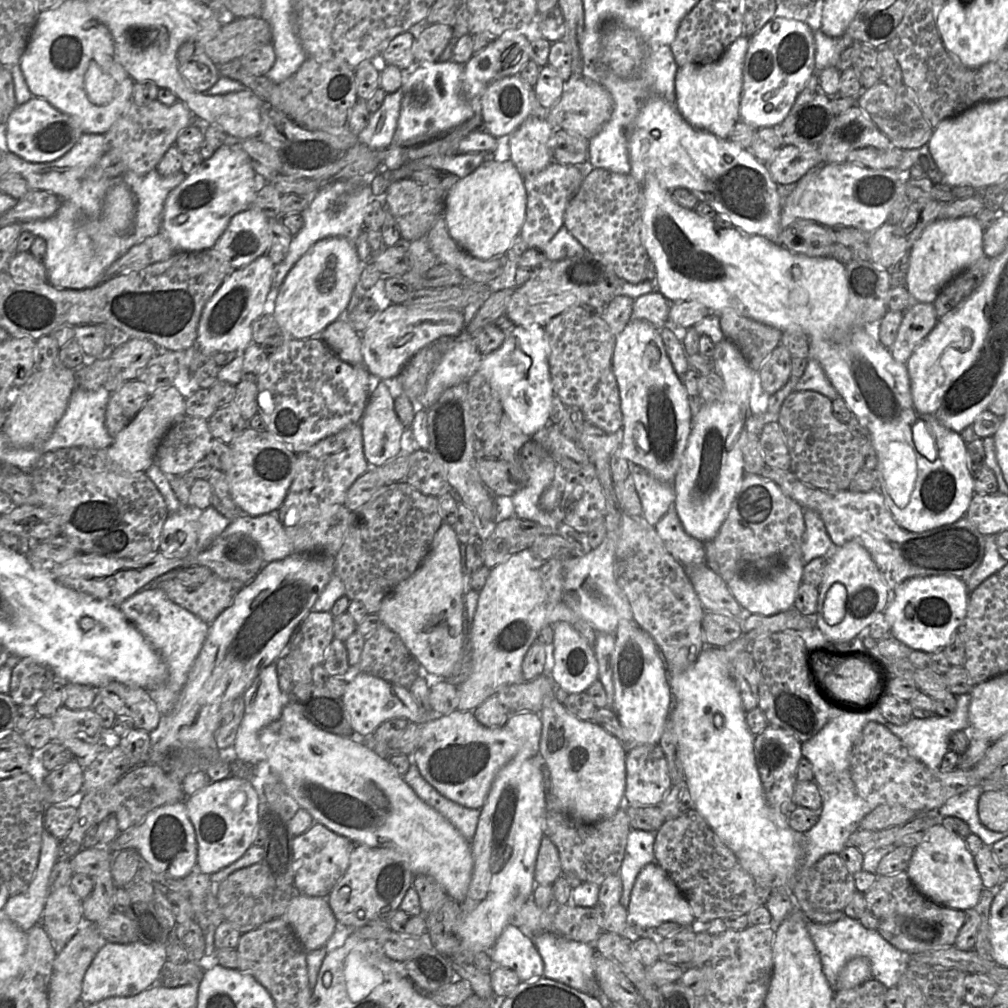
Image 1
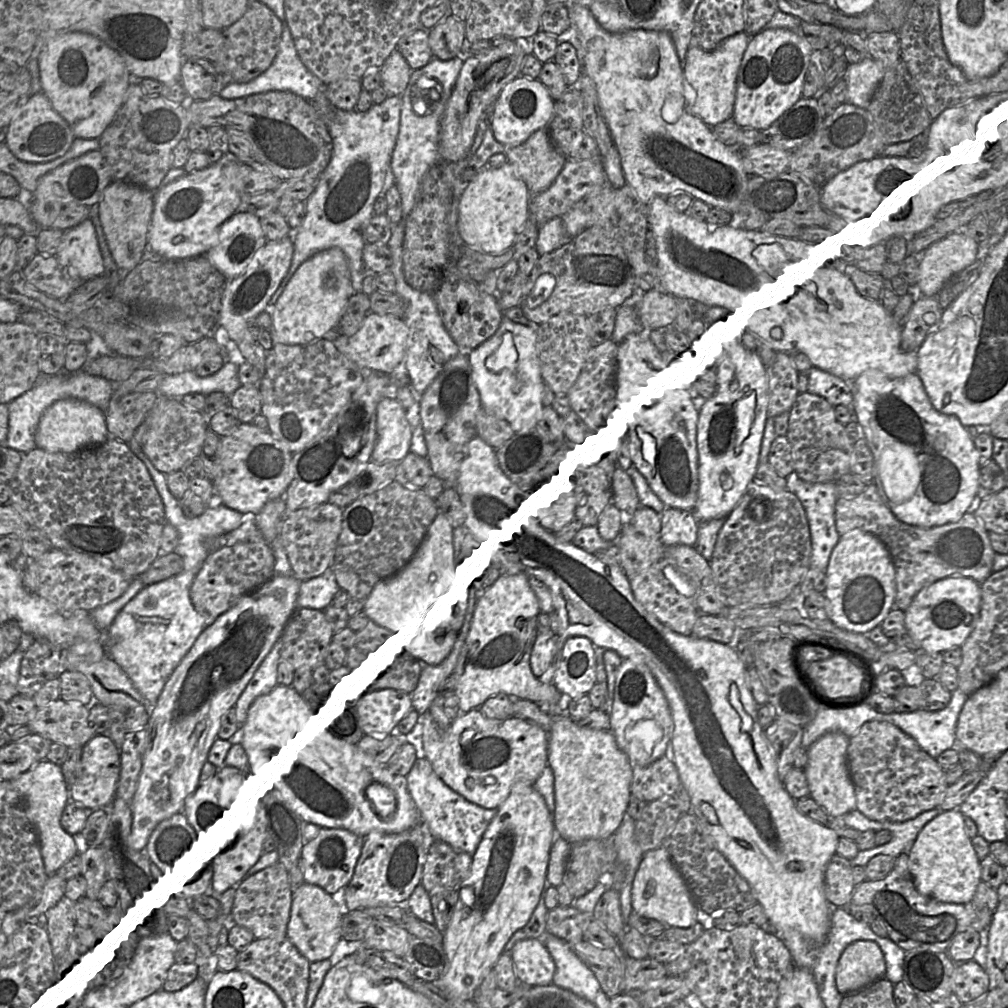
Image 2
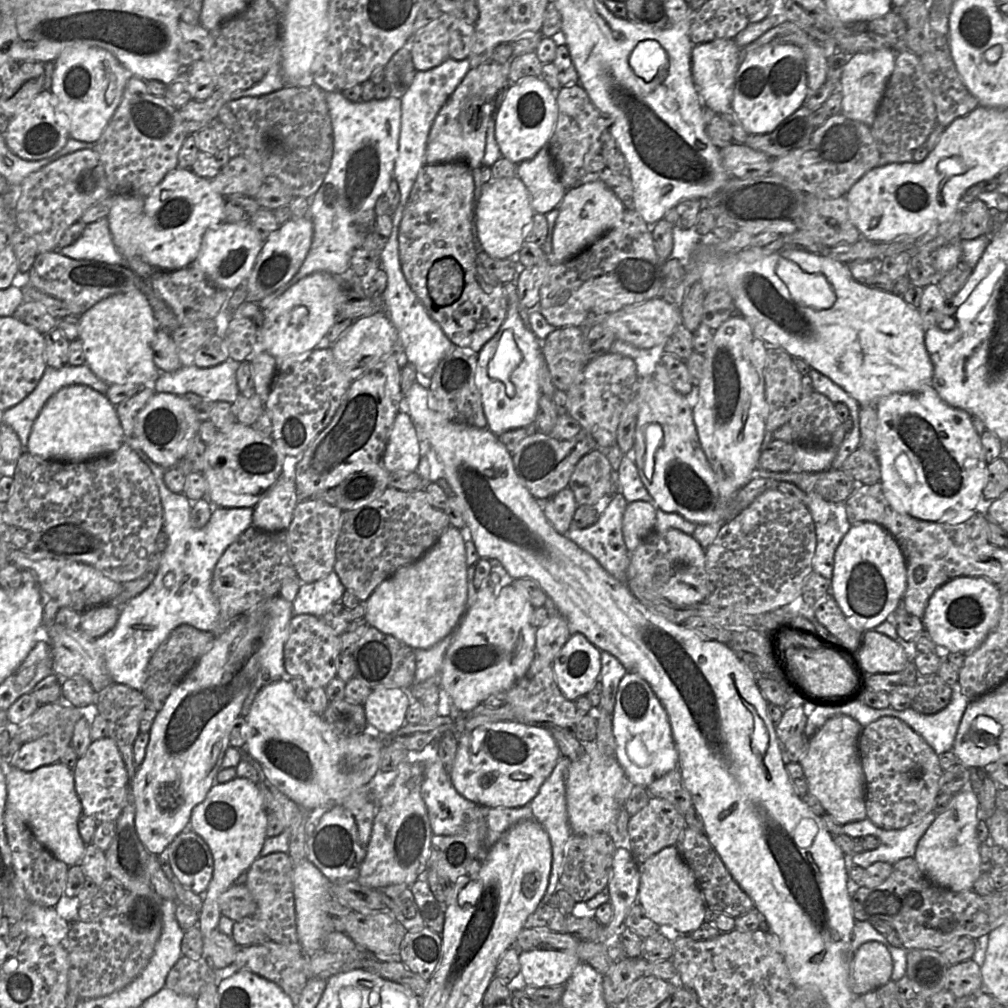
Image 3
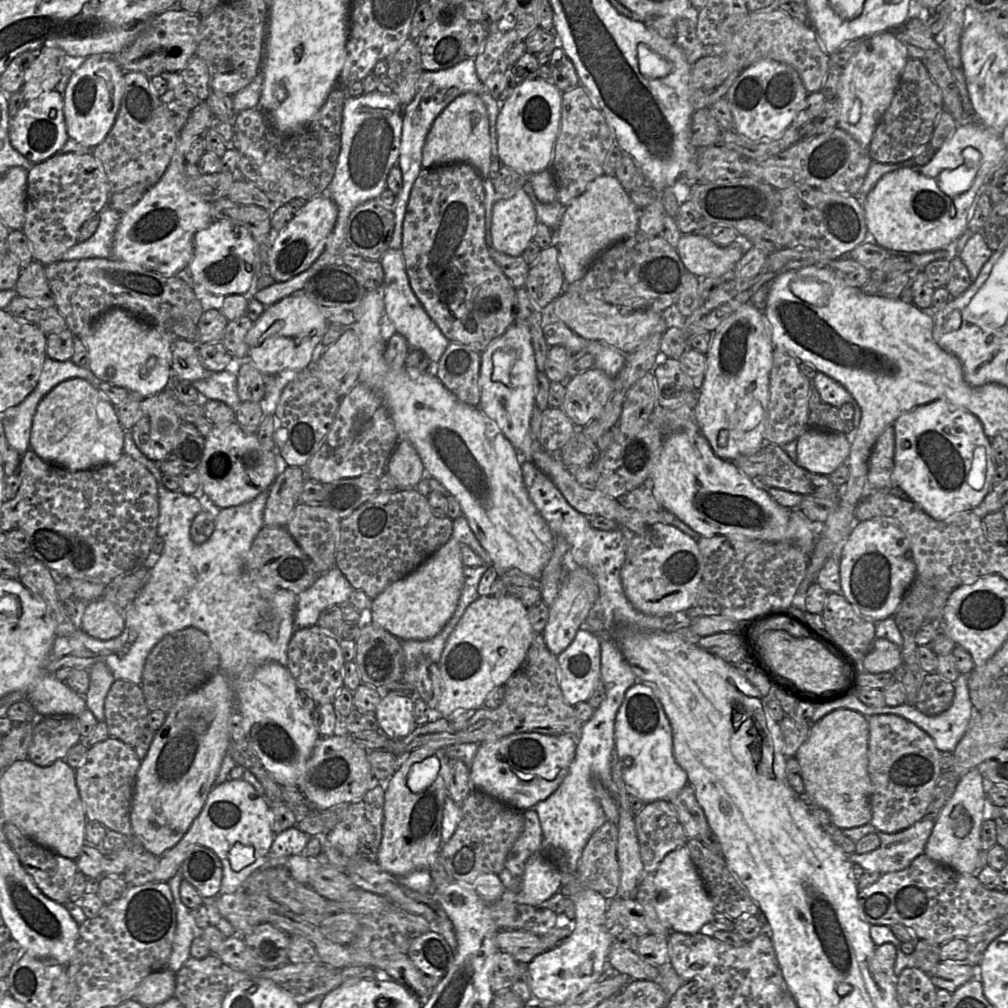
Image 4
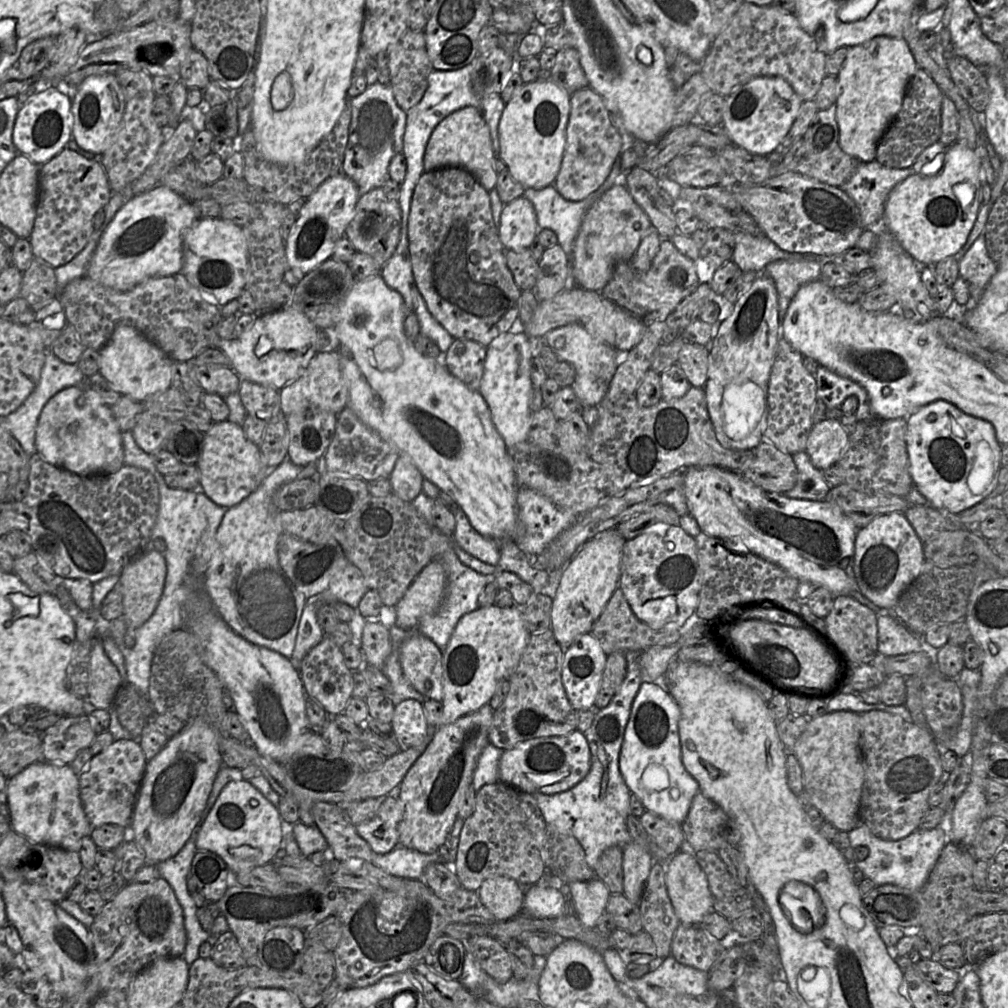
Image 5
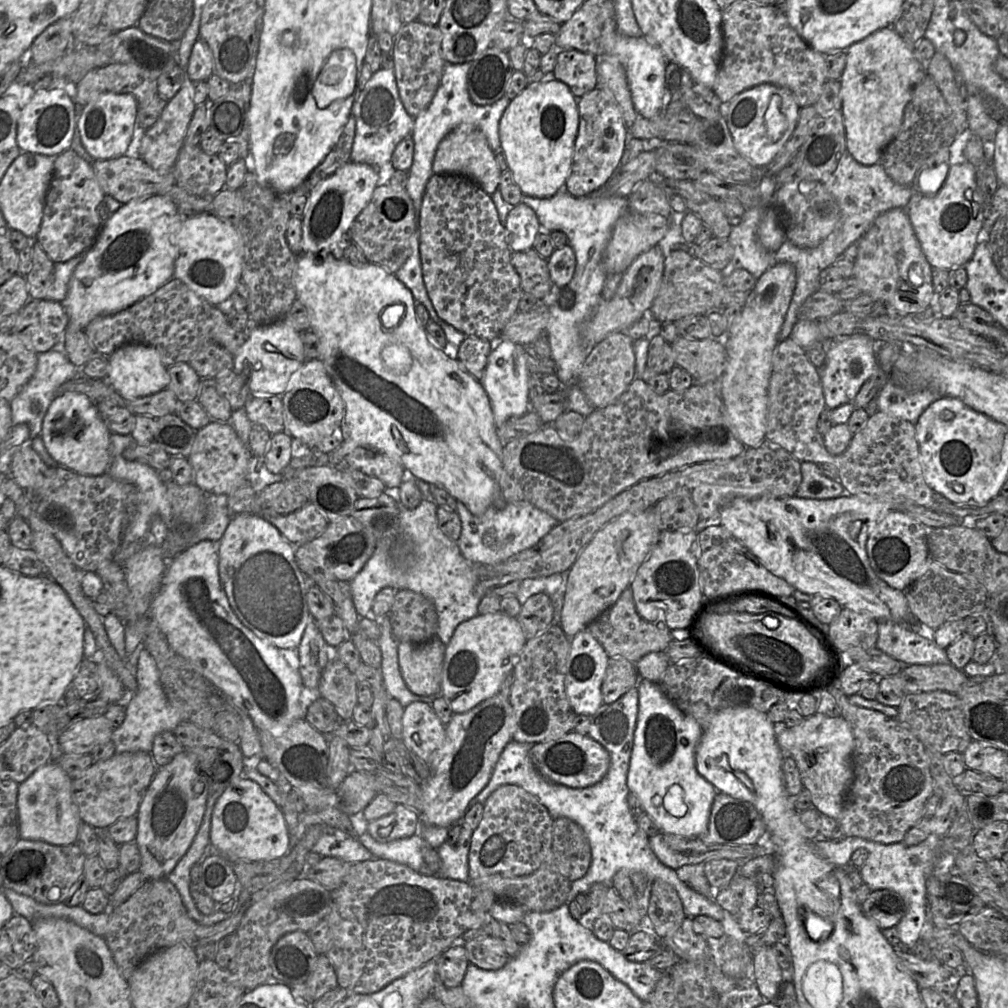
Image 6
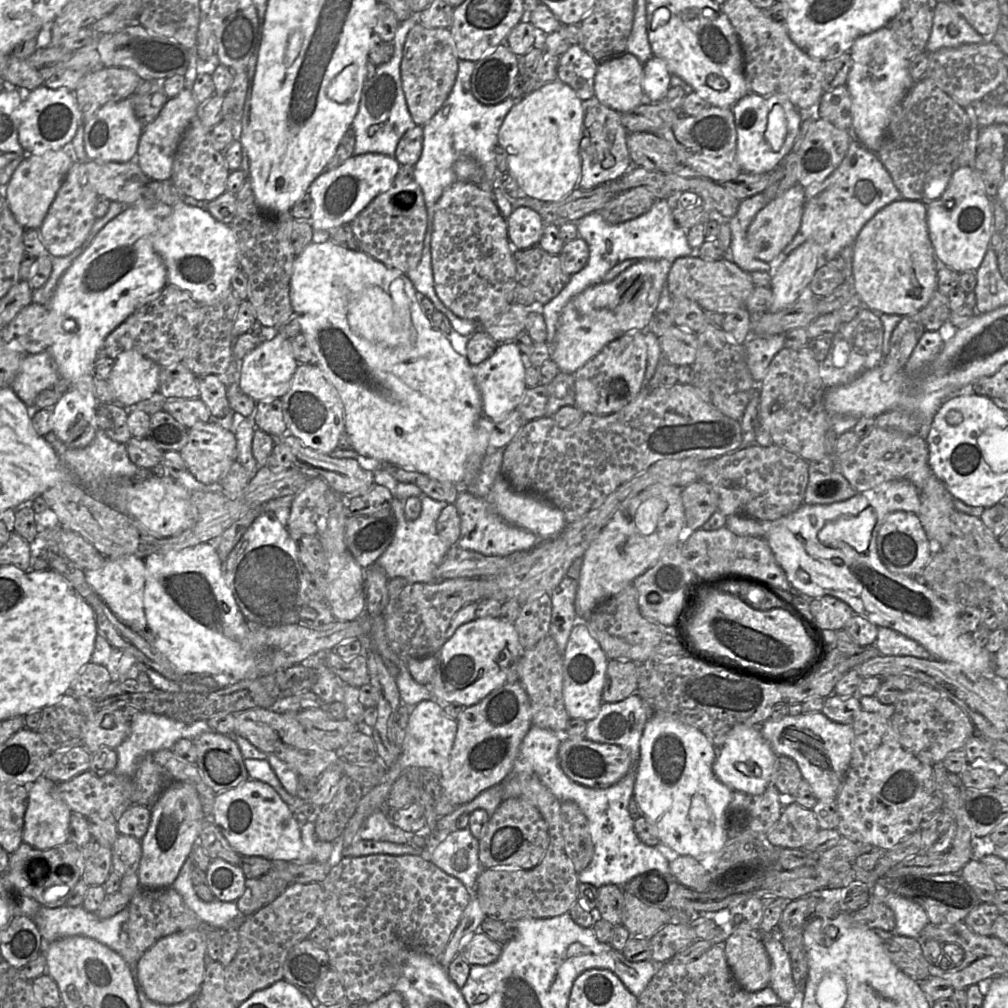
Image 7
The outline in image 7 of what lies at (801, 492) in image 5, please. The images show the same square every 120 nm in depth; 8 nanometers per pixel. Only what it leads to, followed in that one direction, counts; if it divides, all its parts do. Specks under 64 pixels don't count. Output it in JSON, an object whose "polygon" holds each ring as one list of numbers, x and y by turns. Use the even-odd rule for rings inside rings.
{"polygon":[[809,467,805,504,831,504,853,497,858,492,838,471,823,474]]}

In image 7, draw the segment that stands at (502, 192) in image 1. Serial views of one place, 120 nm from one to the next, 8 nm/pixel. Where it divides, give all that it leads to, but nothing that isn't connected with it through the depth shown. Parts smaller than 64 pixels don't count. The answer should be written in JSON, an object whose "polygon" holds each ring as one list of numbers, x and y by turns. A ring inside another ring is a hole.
{"polygon":[[526,206,515,208,506,224,511,245,519,250,538,245,546,225,538,212]]}

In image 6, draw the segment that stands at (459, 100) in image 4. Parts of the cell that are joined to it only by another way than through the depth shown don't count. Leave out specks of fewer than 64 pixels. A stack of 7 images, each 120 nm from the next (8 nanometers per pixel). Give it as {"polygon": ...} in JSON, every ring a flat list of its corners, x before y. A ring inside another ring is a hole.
{"polygon":[[461,124,449,132,439,143,432,166,435,174,455,174,473,180,491,196,499,189,500,171,485,135,474,125]]}

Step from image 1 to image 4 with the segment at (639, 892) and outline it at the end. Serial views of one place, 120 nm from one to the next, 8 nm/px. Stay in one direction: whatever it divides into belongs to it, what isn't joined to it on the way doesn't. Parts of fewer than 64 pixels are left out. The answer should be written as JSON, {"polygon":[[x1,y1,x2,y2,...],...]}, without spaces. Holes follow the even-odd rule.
{"polygon":[[685,845,671,851,664,857,654,872,654,884,656,889,654,908,659,920,670,932,699,933,715,913,703,880]]}

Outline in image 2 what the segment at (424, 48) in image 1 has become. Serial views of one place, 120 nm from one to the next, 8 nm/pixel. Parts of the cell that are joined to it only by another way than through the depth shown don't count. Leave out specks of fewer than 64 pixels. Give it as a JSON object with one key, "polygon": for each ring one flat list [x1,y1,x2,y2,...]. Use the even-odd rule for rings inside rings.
{"polygon":[[451,14,428,30,428,39,435,59,449,60,459,55,468,56,465,23]]}

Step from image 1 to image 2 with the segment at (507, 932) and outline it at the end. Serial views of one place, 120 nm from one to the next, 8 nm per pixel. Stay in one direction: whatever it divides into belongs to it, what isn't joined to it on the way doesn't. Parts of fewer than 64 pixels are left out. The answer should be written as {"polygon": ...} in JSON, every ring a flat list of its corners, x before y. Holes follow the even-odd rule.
{"polygon":[[520,940,512,947,510,955,520,983,531,987,553,982,555,962,541,940]]}

